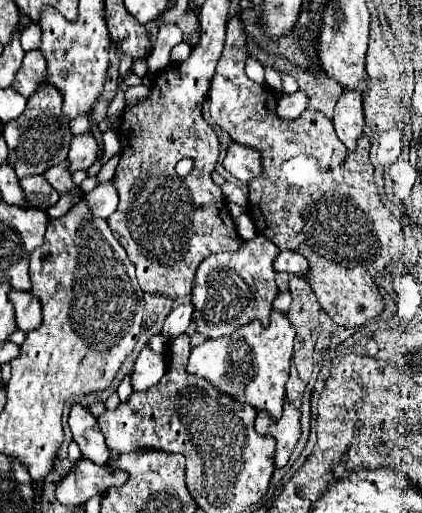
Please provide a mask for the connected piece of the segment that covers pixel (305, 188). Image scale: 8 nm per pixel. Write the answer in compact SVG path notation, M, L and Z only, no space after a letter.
M238 16L230 18L226 30L224 52L218 60L216 76L210 86L210 116L214 122L230 134L230 138L238 144L256 148L262 156L264 172L252 182L248 194L248 214L256 226L256 232L274 242L280 250L288 248L302 254L310 266L310 286L316 292L320 308L340 326L356 328L366 320L376 318L384 312L384 300L374 284L378 272L394 260L402 250L402 226L398 218L382 204L372 166L368 160L370 142L366 136L358 140L358 148L348 152L346 146L334 134L334 124L324 114L314 110L304 110L296 120L280 120L276 116L276 94L256 82L252 82L244 72L244 62L248 58L246 52L246 36L242 30L242 22Z

